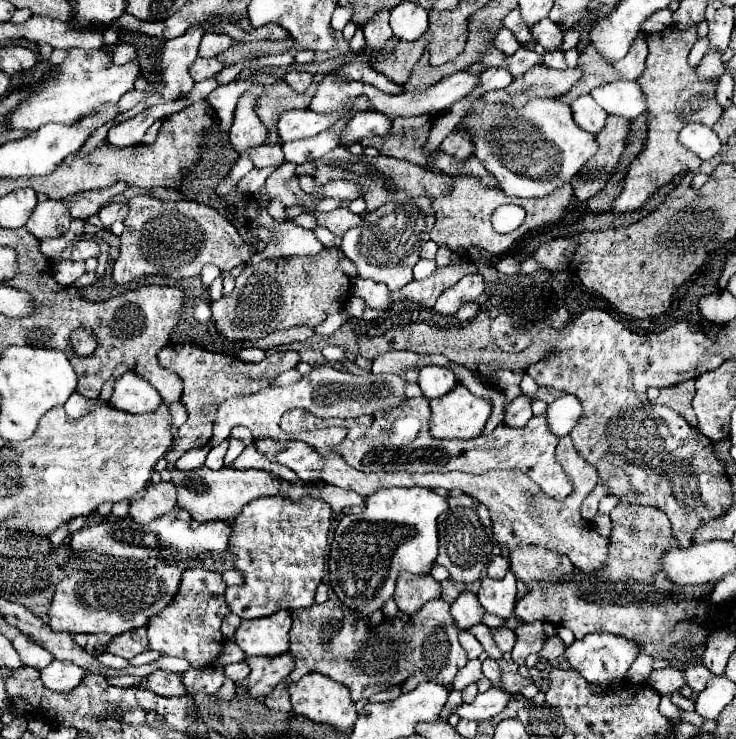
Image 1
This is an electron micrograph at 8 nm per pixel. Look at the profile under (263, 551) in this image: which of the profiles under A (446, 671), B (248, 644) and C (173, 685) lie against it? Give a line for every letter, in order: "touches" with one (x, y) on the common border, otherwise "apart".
A: touches (302, 607)
B: touches (267, 616)
C: apart

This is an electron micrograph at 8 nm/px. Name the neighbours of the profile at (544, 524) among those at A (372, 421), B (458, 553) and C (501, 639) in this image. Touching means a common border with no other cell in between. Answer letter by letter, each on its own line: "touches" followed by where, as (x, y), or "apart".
A: touches (479, 473)
B: touches (486, 509)
C: apart

